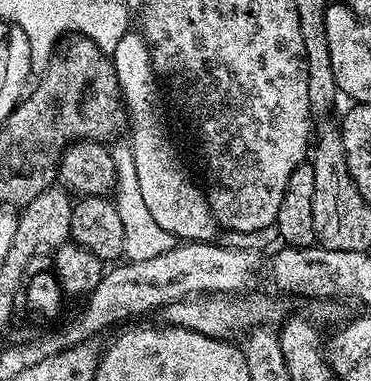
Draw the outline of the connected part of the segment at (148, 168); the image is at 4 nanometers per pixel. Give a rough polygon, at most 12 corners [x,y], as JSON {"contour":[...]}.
{"contour":[[149,44],[111,53],[147,210],[181,242],[219,225],[158,112]]}

